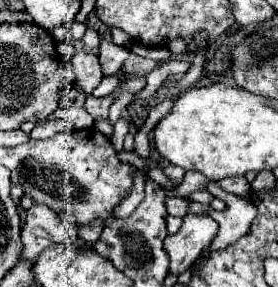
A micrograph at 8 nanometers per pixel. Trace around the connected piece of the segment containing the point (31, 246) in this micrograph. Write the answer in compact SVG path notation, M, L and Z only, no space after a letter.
M32 206L26 214L26 224L22 228L22 254L20 260L34 262L38 254L48 248L50 244L74 244L78 248L82 240L78 238L76 224L72 222L62 222L50 208L46 206Z

